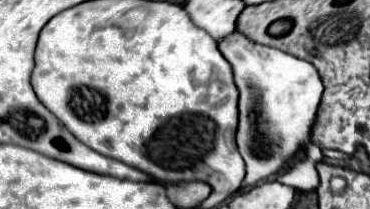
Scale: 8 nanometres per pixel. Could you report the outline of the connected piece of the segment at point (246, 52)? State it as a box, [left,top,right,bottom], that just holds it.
[218,32,324,188]

